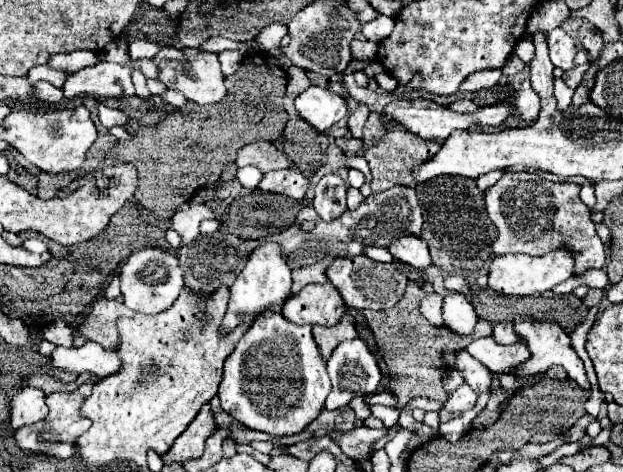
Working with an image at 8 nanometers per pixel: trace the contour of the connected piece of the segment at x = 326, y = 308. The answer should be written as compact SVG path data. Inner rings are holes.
M330 282L310 284L294 294L280 314L294 324L334 326L344 314L344 300Z

